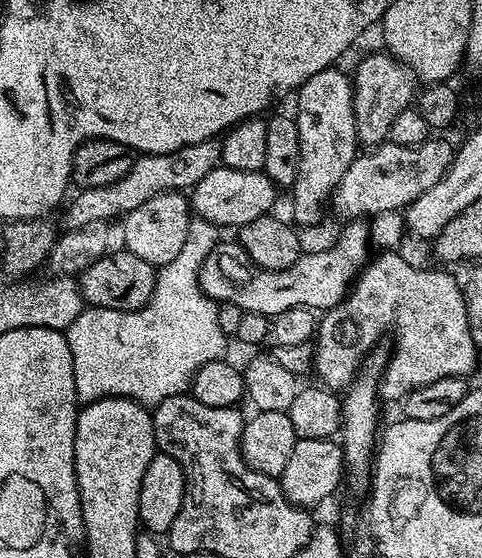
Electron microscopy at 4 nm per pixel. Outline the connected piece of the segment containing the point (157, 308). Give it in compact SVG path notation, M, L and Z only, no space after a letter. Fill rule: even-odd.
M193 216L182 251L170 263L159 266L154 295L146 307L86 307L70 323L66 336L74 359L77 402L125 397L145 407L155 407L166 399L181 396L201 367L225 356L226 334L218 327L218 304L200 286L200 268L218 243L216 233L217 225Z

